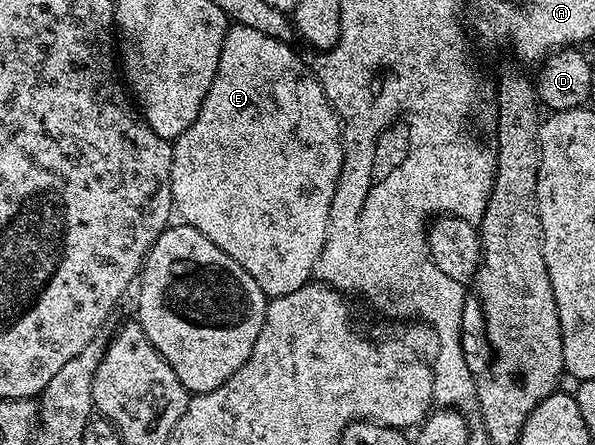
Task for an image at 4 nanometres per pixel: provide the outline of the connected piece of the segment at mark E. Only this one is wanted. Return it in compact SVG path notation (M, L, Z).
M232 23L225 34L225 42L221 50L221 58L217 62L217 74L213 74L213 82L209 86L209 94L205 94L205 102L201 102L201 110L197 110L197 118L185 134L181 134L173 142L173 170L171 171L171 202L178 219L193 230L205 234L213 246L225 250L233 262L237 262L261 286L261 290L269 298L293 294L293 290L301 290L314 277L315 263L325 246L327 227L329 226L329 210L333 206L333 194L337 190L339 175L343 169L343 130L341 121L334 106L327 100L321 82L314 71L291 49L286 40L269 38L269 34L261 34L261 30L253 30L249 26Z

